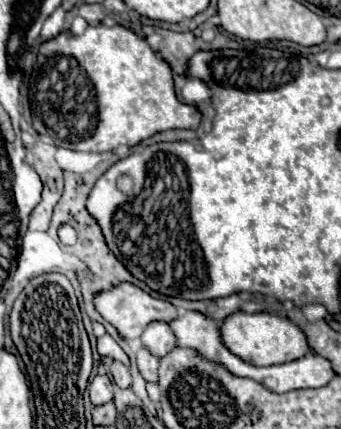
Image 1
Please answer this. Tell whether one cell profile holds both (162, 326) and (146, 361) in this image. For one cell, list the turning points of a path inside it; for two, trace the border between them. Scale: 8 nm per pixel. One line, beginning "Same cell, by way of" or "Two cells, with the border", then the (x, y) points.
Two cells, with the border (140, 345), (146, 346), (156, 357), (160, 358)

